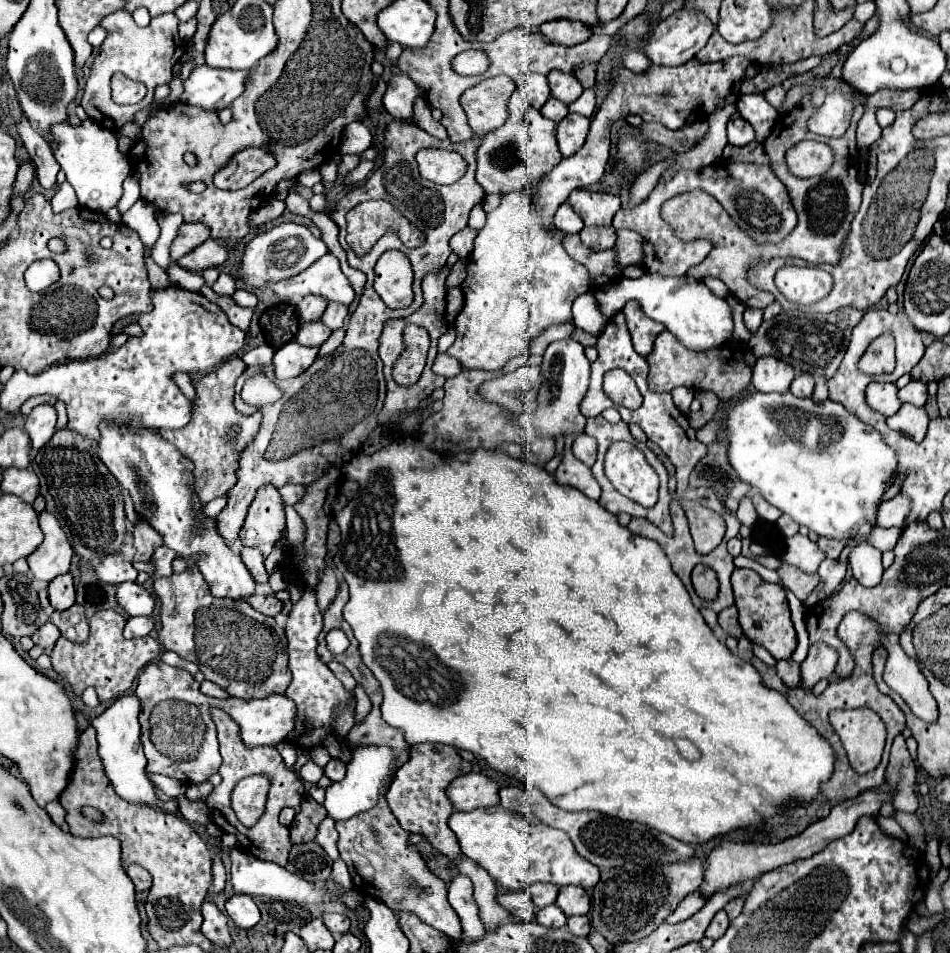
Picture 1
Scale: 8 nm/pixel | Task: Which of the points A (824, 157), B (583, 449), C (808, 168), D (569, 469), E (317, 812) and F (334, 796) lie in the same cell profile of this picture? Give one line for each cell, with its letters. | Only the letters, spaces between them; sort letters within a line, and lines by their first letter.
A C
B
D
E
F

